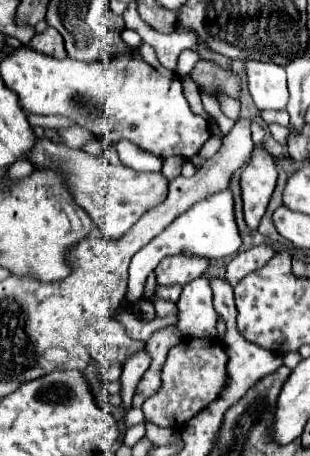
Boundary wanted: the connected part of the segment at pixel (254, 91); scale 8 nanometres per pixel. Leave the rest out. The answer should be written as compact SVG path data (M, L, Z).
M247 61L245 65L247 65L249 93L257 109L259 111L285 109L289 99L285 67L277 67L275 63L259 63L259 61Z

